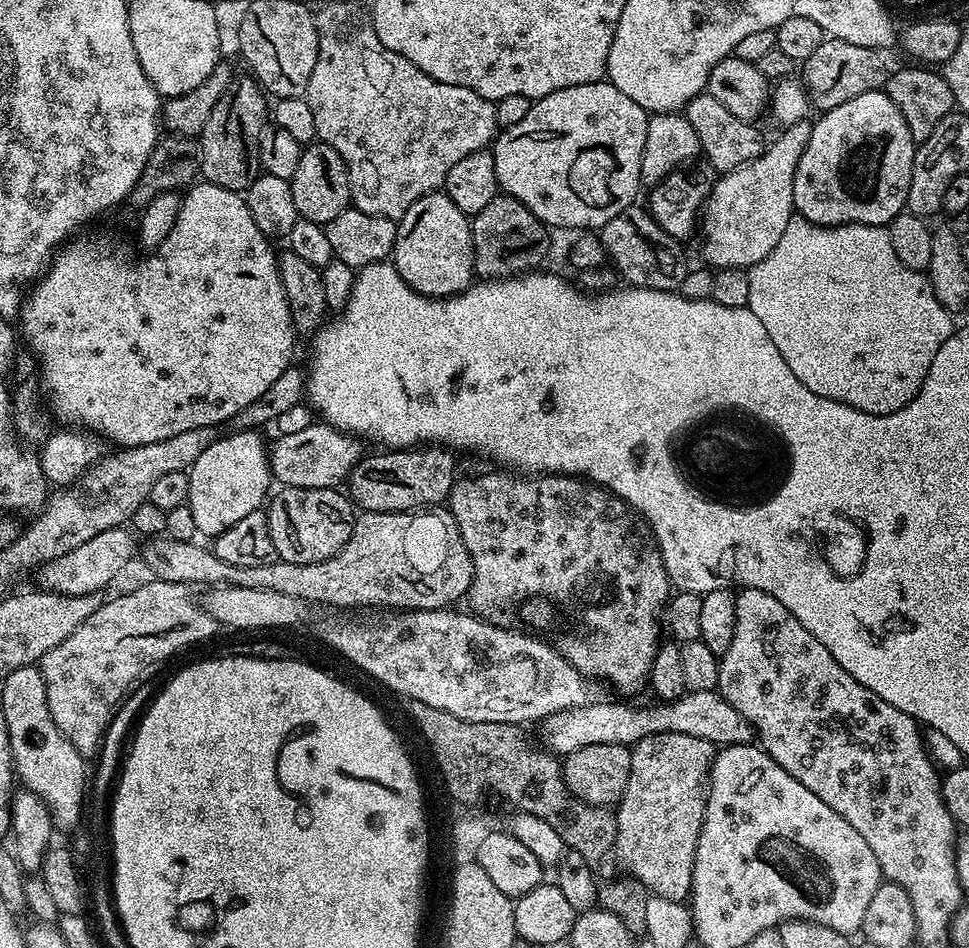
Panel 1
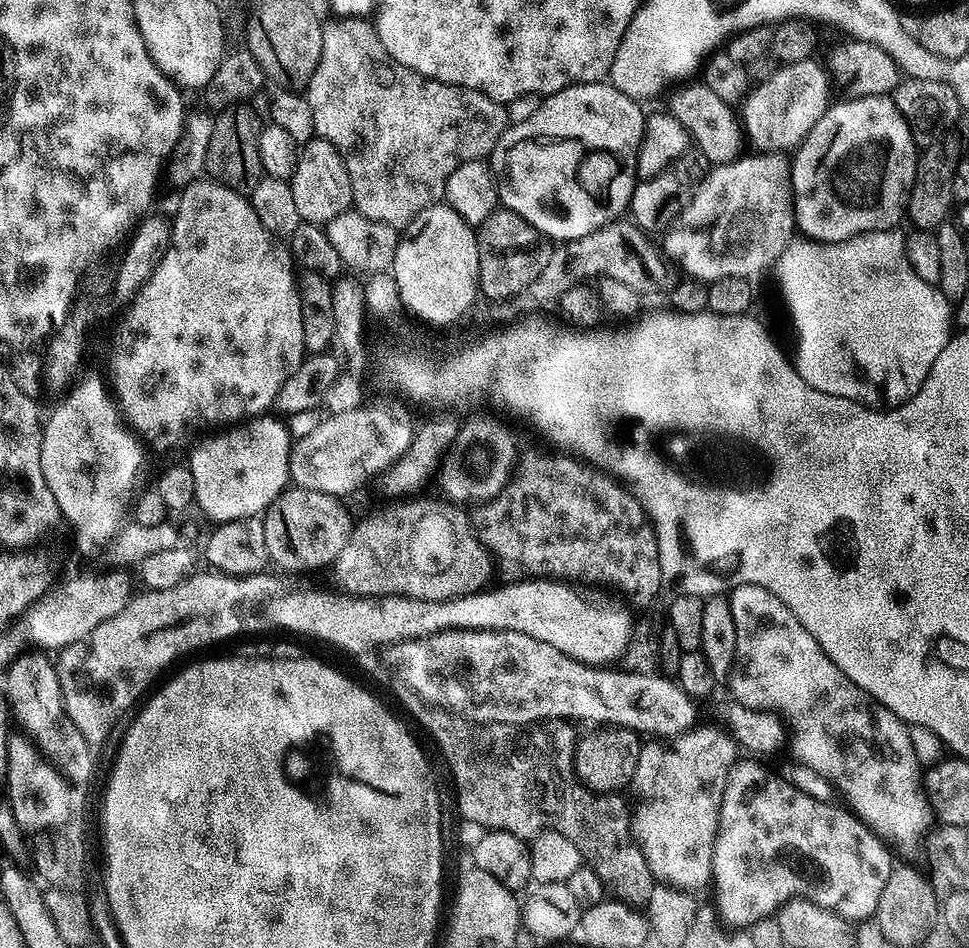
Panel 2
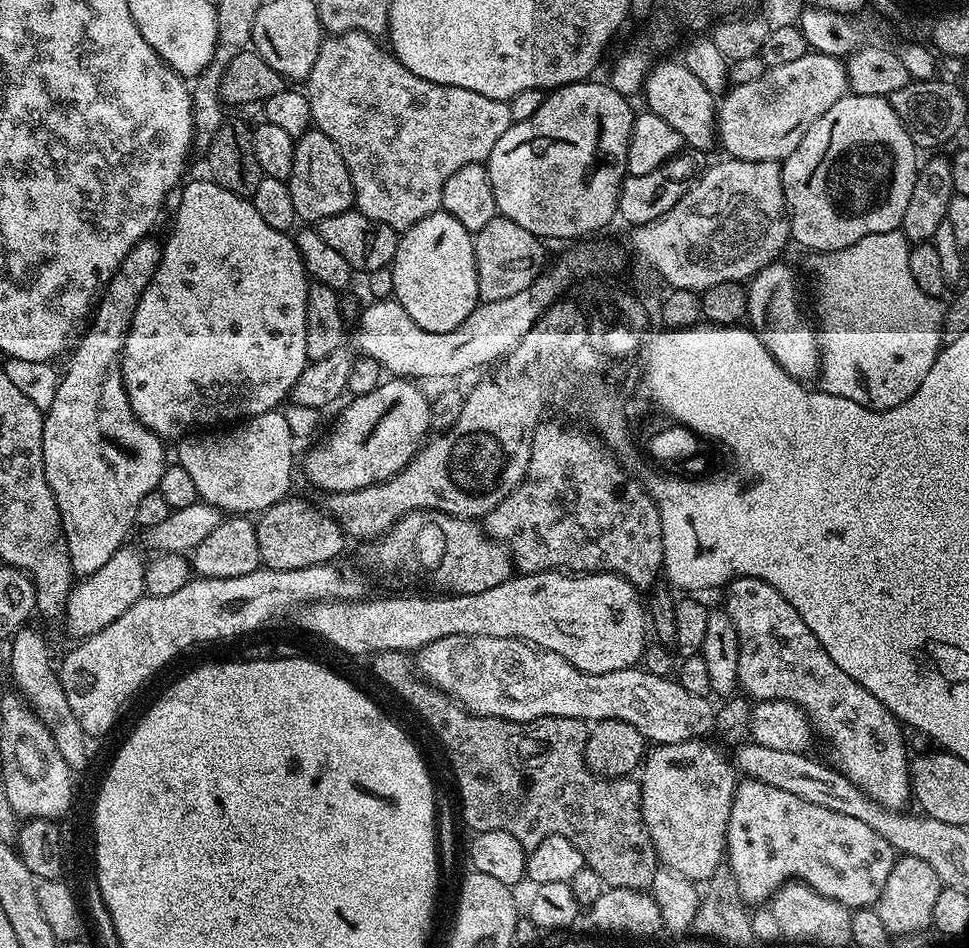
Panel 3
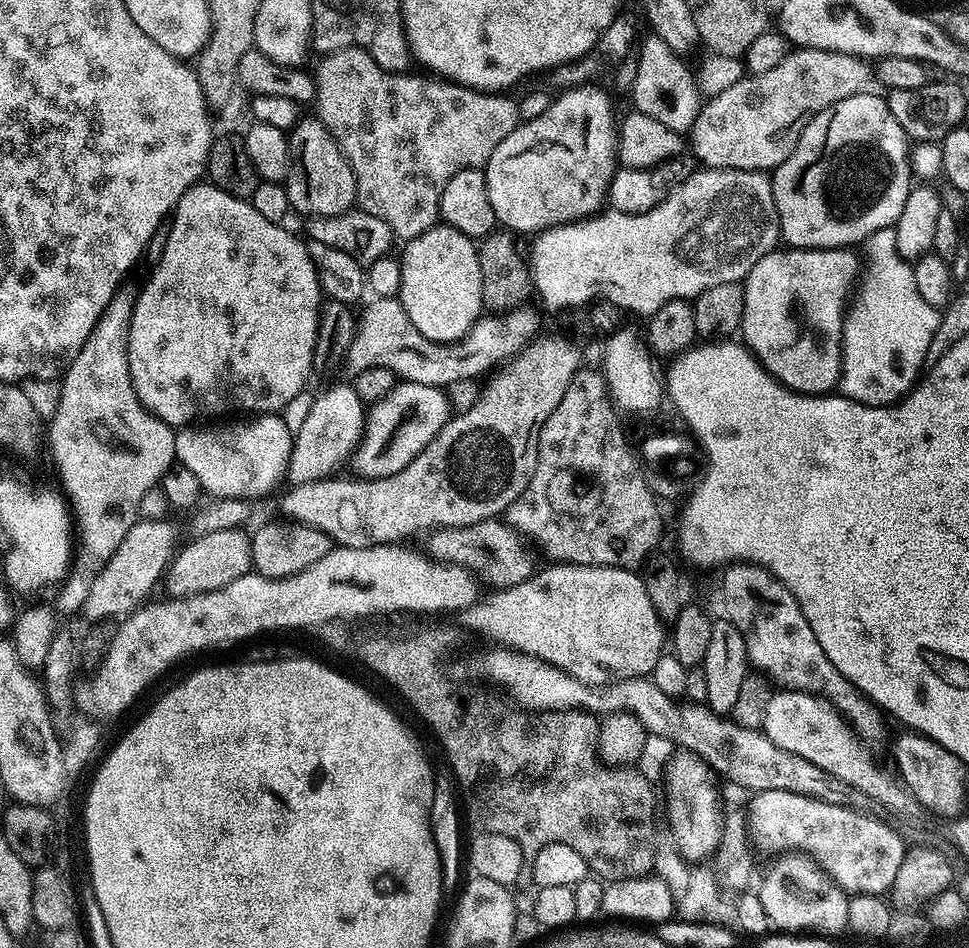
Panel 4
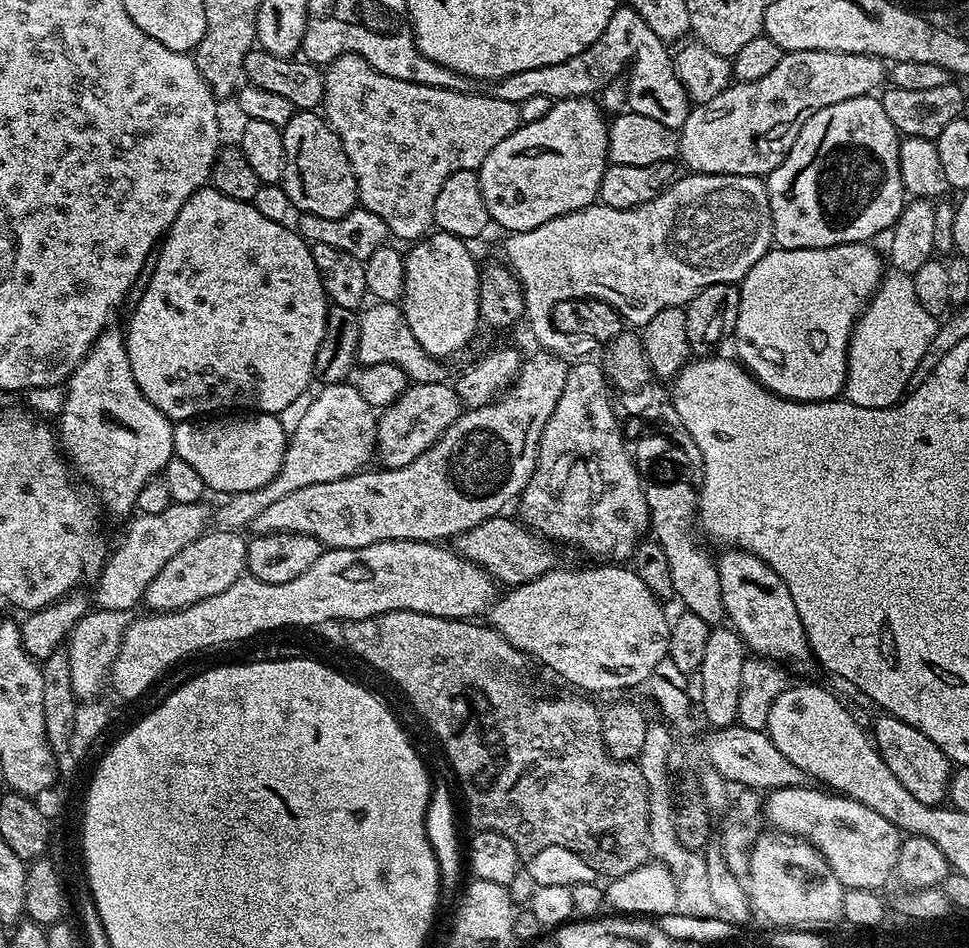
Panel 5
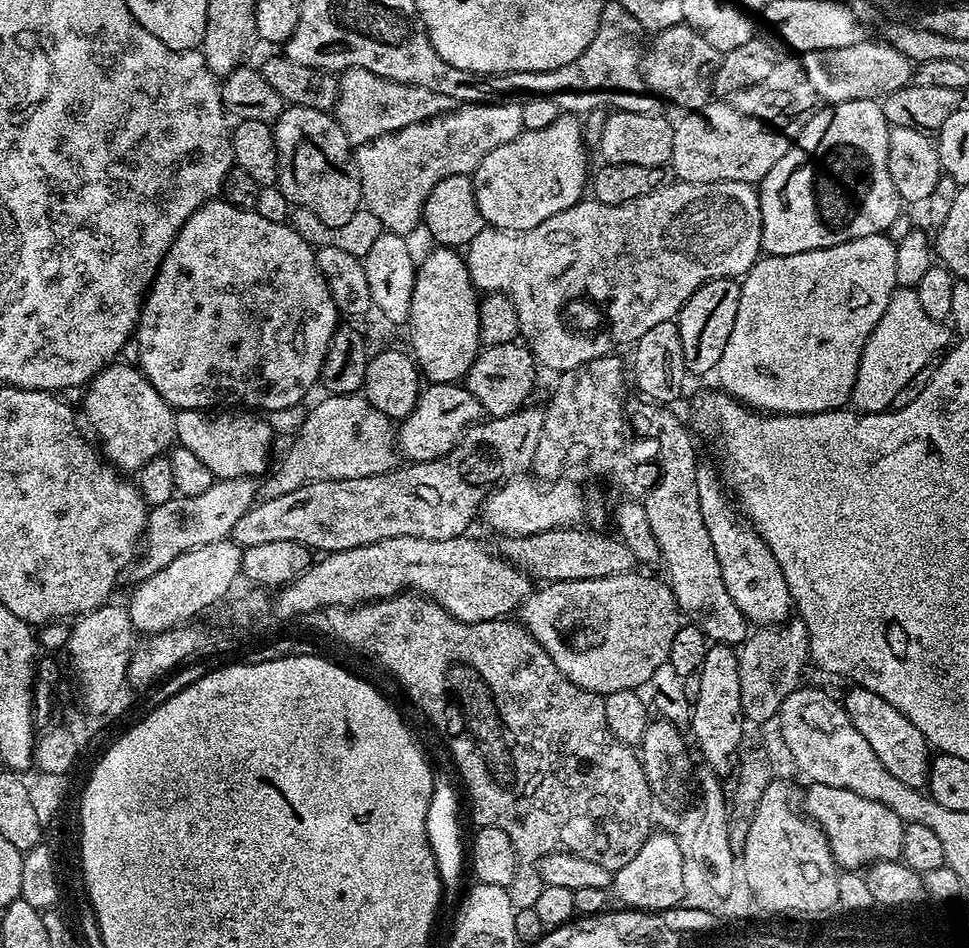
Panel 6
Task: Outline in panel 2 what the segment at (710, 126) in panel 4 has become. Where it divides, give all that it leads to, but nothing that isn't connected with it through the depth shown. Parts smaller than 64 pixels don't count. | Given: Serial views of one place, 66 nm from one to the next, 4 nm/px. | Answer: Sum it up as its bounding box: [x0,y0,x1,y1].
[742,59,830,152]

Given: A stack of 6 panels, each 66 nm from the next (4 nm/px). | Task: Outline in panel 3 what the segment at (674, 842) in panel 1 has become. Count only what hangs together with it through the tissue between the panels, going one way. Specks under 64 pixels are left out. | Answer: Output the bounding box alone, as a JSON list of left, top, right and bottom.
[638,739,738,880]

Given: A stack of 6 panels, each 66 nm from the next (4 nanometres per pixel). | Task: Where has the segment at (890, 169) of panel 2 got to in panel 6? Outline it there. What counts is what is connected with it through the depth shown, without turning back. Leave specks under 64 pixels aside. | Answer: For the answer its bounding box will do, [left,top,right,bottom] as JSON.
[758,100,902,256]

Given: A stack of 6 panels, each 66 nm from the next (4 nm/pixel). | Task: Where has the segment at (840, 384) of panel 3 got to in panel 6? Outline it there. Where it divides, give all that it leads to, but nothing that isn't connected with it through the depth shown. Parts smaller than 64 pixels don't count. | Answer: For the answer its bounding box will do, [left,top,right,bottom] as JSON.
[851,287,949,413]

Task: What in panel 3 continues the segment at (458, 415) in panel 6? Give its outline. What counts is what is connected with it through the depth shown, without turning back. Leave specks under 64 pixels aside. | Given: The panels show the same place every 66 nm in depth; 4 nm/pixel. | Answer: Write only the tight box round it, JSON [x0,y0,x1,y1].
[305,378,432,494]

